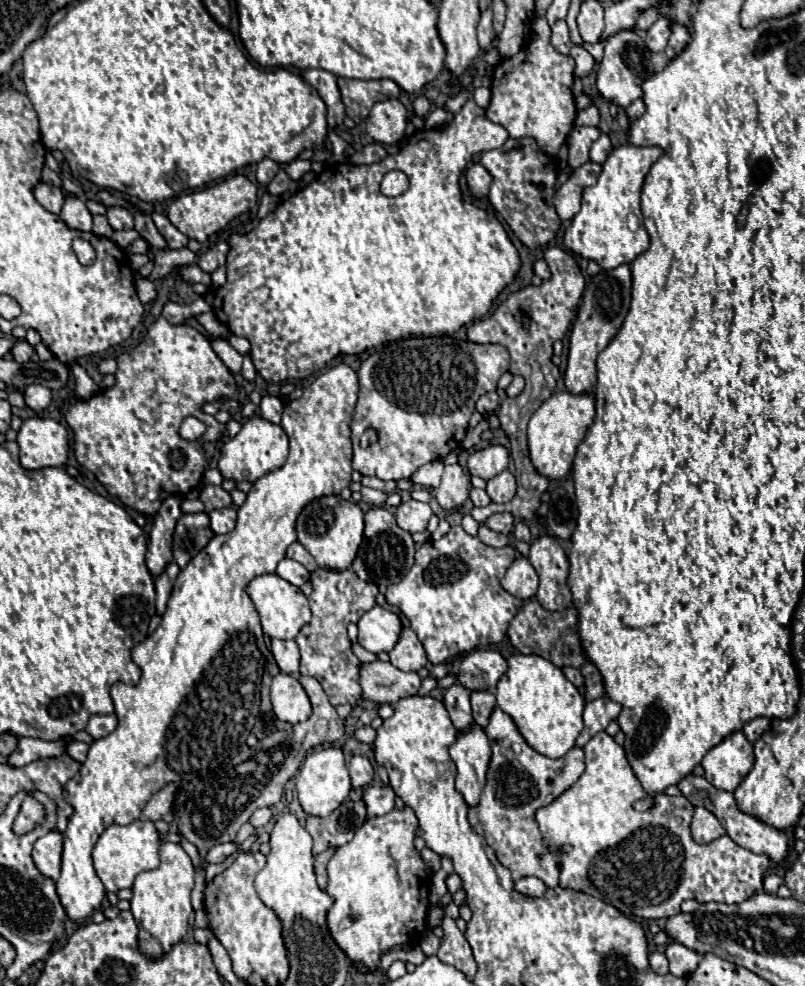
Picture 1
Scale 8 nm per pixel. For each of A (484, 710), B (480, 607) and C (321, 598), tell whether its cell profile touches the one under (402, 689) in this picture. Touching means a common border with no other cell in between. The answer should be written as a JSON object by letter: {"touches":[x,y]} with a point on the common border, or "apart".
{"A":"apart","B":"apart","C":{"touches":[359,682]}}

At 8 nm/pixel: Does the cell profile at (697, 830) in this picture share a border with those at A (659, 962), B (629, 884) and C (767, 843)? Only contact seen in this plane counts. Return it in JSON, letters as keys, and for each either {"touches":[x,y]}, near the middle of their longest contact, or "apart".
{"A":"apart","B":{"touches":[693,838]},"C":{"touches":[715,817]}}

